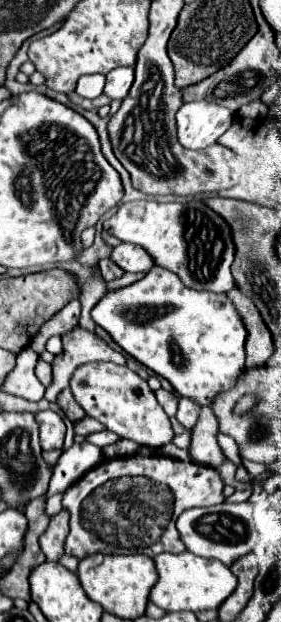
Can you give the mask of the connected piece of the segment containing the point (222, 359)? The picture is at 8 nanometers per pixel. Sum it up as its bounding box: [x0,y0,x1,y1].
[91,266,245,468]

